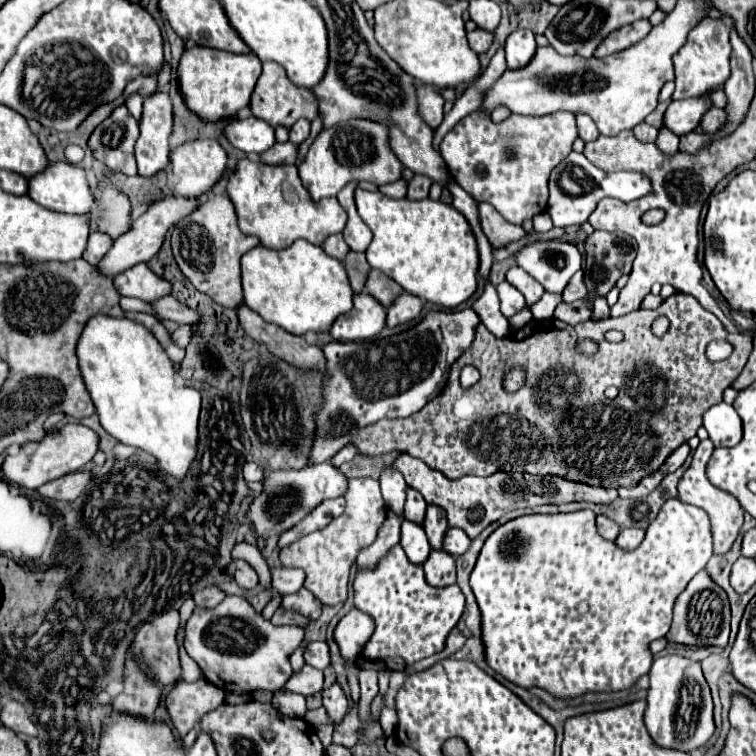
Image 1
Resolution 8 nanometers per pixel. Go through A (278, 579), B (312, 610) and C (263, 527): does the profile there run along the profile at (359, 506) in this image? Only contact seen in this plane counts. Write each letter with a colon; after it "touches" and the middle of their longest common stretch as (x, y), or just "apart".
A: touches (300, 569)
B: touches (313, 595)
C: touches (347, 487)

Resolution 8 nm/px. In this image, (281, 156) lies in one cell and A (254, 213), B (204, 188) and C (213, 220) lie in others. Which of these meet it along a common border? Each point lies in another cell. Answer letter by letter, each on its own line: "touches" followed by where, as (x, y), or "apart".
A: touches (272, 165)
B: apart
C: apart

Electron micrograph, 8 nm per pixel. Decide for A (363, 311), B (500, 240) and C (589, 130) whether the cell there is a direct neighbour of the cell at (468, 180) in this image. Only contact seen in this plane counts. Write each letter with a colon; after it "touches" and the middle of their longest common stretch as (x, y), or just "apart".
A: apart
B: touches (500, 214)
C: touches (576, 125)

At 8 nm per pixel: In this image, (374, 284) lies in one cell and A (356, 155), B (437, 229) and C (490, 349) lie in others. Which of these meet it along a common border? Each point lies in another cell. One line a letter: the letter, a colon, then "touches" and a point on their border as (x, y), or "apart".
A: apart
B: touches (389, 277)
C: apart

